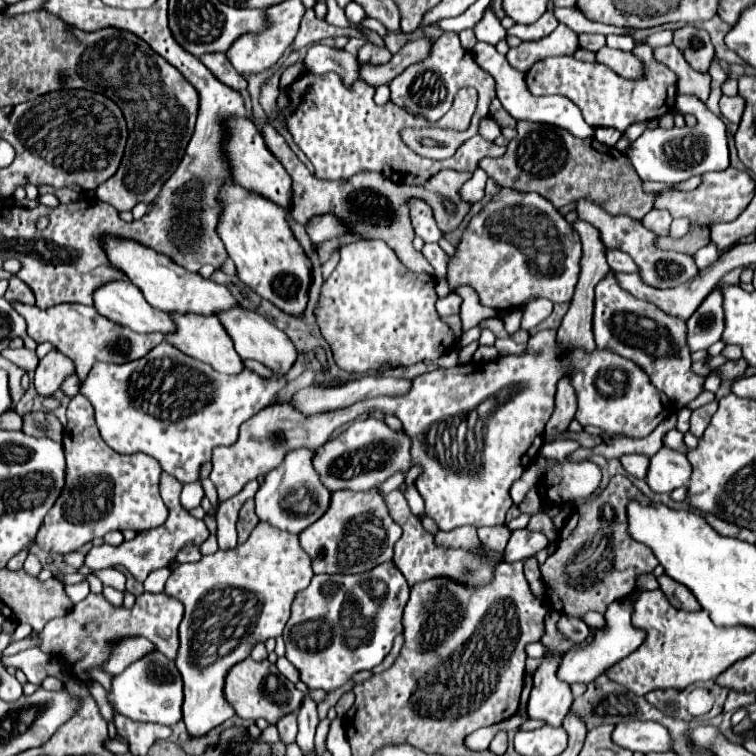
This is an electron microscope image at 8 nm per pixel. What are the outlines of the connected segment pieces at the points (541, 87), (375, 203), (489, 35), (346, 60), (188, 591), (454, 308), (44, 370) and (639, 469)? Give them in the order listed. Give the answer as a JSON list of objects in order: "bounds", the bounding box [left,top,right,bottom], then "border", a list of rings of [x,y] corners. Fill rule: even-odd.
[{"bounds":[525,45,679,133],"border":[[[639,45],[639,47],[633,47],[631,51],[637,59],[641,59],[641,65],[643,65],[643,75],[639,79],[625,79],[613,73],[605,65],[577,61],[575,57],[549,57],[535,63],[525,73],[525,81],[529,91],[537,97],[563,95],[569,101],[573,101],[581,109],[587,125],[595,129],[611,127],[623,133],[629,125],[657,119],[675,107],[679,77],[665,63],[659,63],[653,57],[653,51],[645,47],[647,45]]]},{"bounds":[261,125,471,275],"border":[[[265,125],[261,131],[267,149],[277,157],[277,161],[285,167],[285,171],[291,175],[291,191],[293,191],[293,199],[289,205],[289,215],[301,223],[307,225],[307,221],[313,215],[323,215],[323,213],[333,213],[339,219],[343,219],[347,223],[347,227],[351,227],[357,235],[369,237],[369,239],[381,239],[385,241],[395,255],[401,259],[403,265],[407,265],[411,271],[417,273],[429,273],[433,275],[433,267],[427,263],[427,259],[413,249],[413,227],[411,227],[411,219],[409,219],[409,207],[405,203],[405,199],[409,197],[421,197],[425,199],[431,207],[433,207],[433,215],[439,223],[439,229],[449,233],[453,231],[461,219],[467,215],[469,207],[467,203],[459,203],[459,189],[463,187],[463,183],[471,177],[471,173],[459,173],[459,171],[451,171],[451,169],[443,169],[441,173],[435,173],[425,185],[421,187],[413,187],[413,185],[401,185],[401,183],[393,183],[391,179],[383,177],[377,171],[359,171],[349,179],[337,179],[337,181],[323,181],[317,179],[299,159],[297,155],[289,149],[287,141],[283,139],[283,135],[277,133],[275,127]],[[449,199],[455,205],[455,211],[449,213],[443,205],[443,201]]]},{"bounds":[475,9,505,45],"border":[[[487,9],[485,17],[475,27],[475,35],[477,35],[477,41],[497,45],[501,39],[505,39],[505,29],[503,29],[501,21],[493,15],[493,11]]]},{"bounds":[304,45,359,87],"border":[[[315,45],[309,49],[304,66],[307,72],[316,75],[323,75],[330,71],[337,73],[345,87],[351,87],[359,79],[357,59],[345,49]]]},{"bounds":[163,523,315,739],"border":[[[259,523],[243,545],[237,545],[229,551],[219,549],[213,555],[205,555],[197,563],[179,565],[171,573],[163,593],[179,599],[185,605],[185,617],[179,627],[181,647],[175,663],[185,685],[183,721],[189,737],[201,739],[211,729],[233,717],[233,709],[229,707],[229,703],[225,703],[223,697],[225,671],[229,671],[229,667],[233,667],[241,659],[249,657],[255,643],[267,641],[269,637],[279,637],[283,633],[283,627],[289,621],[291,601],[299,591],[309,587],[313,575],[315,573],[311,569],[311,557],[301,549],[299,535],[285,533],[269,523]]]},{"bounds":[437,293,463,319],"border":[[[449,293],[447,297],[439,299],[437,301],[437,313],[439,313],[439,317],[443,319],[443,317],[449,317],[449,315],[457,315],[459,309],[461,309],[461,301],[463,299],[457,293]]]},{"bounds":[33,349,75,397],"border":[[[53,349],[51,353],[47,353],[47,355],[39,361],[39,365],[37,365],[37,369],[35,369],[35,377],[33,377],[35,389],[37,389],[41,395],[49,397],[51,393],[55,393],[55,391],[59,389],[59,385],[63,383],[63,379],[65,379],[67,375],[71,375],[73,371],[75,371],[73,361],[67,359],[63,353],[59,353],[59,351]]]},{"bounds":[619,453,649,479],"border":[[[635,453],[621,456],[619,460],[628,473],[639,477],[639,479],[645,479],[647,469],[649,469],[649,457],[647,457],[647,455]]]}]

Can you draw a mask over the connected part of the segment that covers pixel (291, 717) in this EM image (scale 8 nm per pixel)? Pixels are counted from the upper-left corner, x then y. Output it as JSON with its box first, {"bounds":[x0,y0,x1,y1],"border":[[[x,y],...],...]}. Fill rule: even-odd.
{"bounds":[277,713,297,743],"border":[[[287,713],[277,721],[277,729],[279,735],[283,739],[283,743],[293,743],[295,735],[297,735],[297,713]]]}

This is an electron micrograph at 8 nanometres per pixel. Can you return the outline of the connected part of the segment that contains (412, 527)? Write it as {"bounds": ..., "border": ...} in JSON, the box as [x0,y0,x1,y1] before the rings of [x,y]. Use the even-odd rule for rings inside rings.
{"bounds":[385,489,503,587],"border":[[[395,489],[389,495],[385,495],[385,505],[389,507],[389,515],[393,517],[393,521],[397,525],[401,525],[401,529],[403,529],[403,535],[395,545],[393,563],[401,569],[409,587],[413,587],[419,581],[437,579],[437,577],[445,577],[445,579],[463,583],[467,587],[483,587],[493,579],[493,565],[503,559],[503,553],[495,553],[483,545],[481,545],[481,553],[473,553],[473,551],[465,551],[465,549],[439,547],[435,543],[435,535],[425,531],[421,525],[421,519],[411,513],[401,489]]]}

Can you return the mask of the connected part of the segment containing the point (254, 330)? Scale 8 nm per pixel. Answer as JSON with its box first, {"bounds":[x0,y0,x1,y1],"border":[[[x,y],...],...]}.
{"bounds":[217,305,297,377],"border":[[[237,305],[237,307],[229,309],[229,311],[217,313],[217,319],[225,327],[225,331],[229,333],[229,337],[231,337],[231,341],[233,341],[235,351],[239,353],[239,357],[245,357],[245,359],[249,357],[249,359],[261,361],[277,377],[281,377],[283,373],[287,373],[291,369],[291,365],[295,363],[297,351],[295,351],[293,343],[289,341],[289,337],[283,331],[279,331],[275,325],[271,325],[265,317],[261,317],[257,311],[249,311],[245,307]]]}

